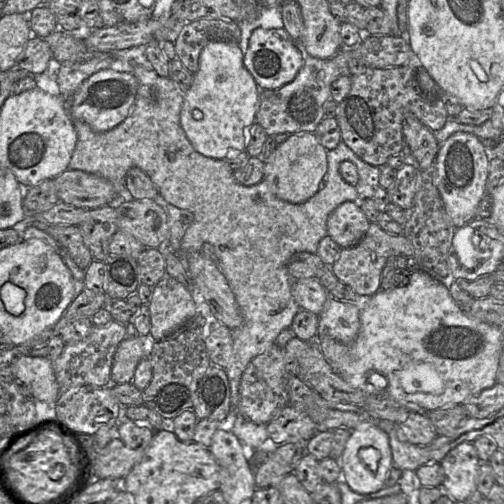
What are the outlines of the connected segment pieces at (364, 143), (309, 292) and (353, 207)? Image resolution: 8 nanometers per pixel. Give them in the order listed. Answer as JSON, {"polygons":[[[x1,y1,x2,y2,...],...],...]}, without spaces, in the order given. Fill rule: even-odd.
{"polygons":[[[413,65,368,68,363,74,350,75,350,77,350,91,345,99,338,103,335,118,341,132,341,139,358,157,370,165,382,167,391,156,402,152,404,146,402,121,406,113,413,113,432,132,440,130,447,121,445,103,439,97,427,96,420,90]],[[318,278,294,280,292,295,301,310,317,315,320,315,330,298]],[[356,201,338,205,327,219,327,236,341,249,357,245,370,226,370,221]]]}

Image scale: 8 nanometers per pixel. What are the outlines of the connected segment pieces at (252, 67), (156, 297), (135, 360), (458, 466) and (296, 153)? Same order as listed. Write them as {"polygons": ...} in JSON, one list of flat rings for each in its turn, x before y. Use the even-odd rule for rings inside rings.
{"polygons":[[[256,28,250,36,248,48,244,52,243,63,261,90,275,90,295,79,304,60,303,53,296,47,284,28]],[[165,274,152,288,150,334,155,341,173,334,197,314,197,299,180,282]],[[140,336,125,338,114,355,111,381,112,384,131,383,138,363,147,356]],[[473,443,457,445,440,464,444,471,441,489,453,500,461,503,476,491,480,460]],[[298,132,291,134,265,160,264,179,279,199,292,204,301,204,319,191,320,183,327,173,327,167,327,150,320,143,316,134]]]}

